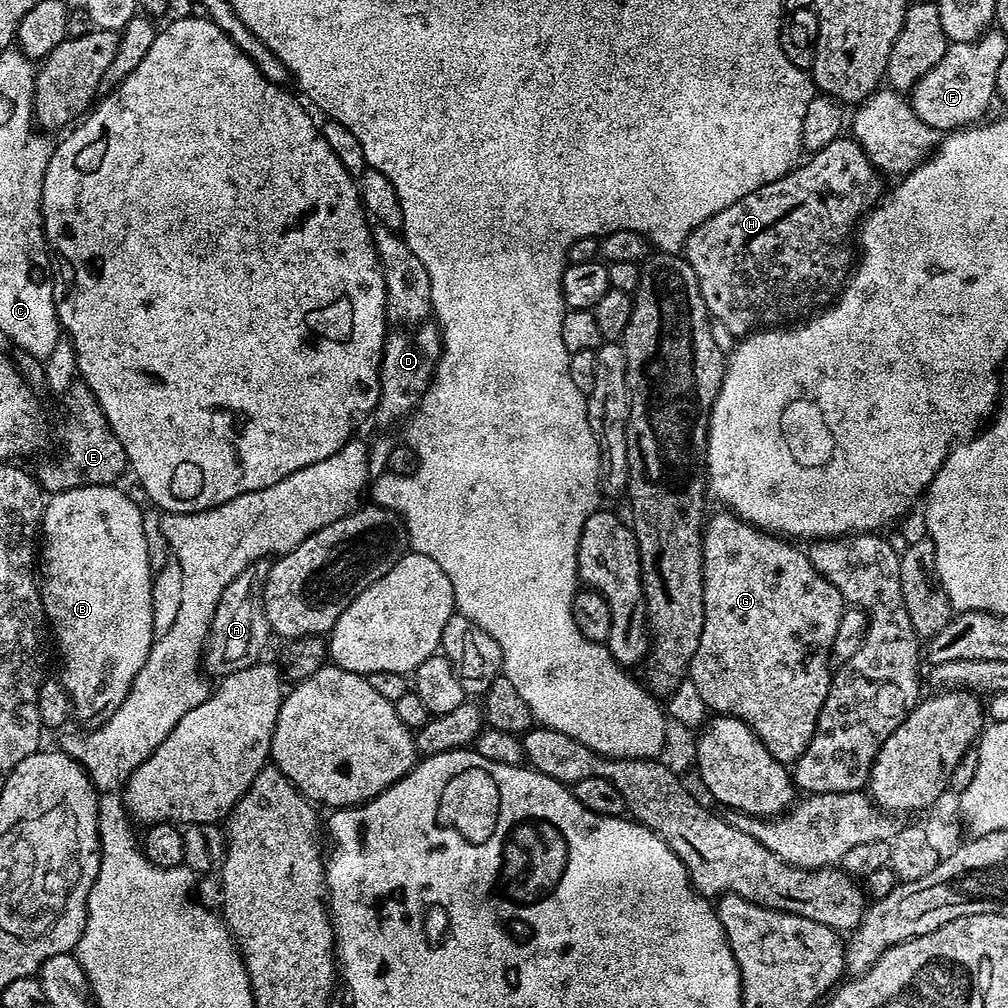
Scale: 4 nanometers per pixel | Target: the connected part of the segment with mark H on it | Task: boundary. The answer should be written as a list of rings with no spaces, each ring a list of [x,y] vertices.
[[[851,138],[835,140],[830,142],[830,146],[822,146],[822,150],[811,153],[807,159],[780,180],[770,182],[766,186],[746,194],[746,198],[738,198],[738,202],[734,202],[734,206],[726,206],[726,210],[714,214],[706,222],[702,222],[702,226],[698,226],[692,231],[690,238],[684,243],[682,255],[700,282],[701,296],[705,300],[711,319],[722,322],[722,326],[726,326],[726,330],[730,330],[732,335],[737,338],[767,329],[775,321],[772,320],[775,316],[808,318],[827,308],[839,296],[841,288],[844,287],[854,267],[854,233],[857,231],[858,221],[865,213],[875,208],[885,195],[886,187],[884,188],[883,182],[880,181],[883,180],[881,173],[877,172],[876,167],[869,162],[868,155],[864,153],[857,140]]]

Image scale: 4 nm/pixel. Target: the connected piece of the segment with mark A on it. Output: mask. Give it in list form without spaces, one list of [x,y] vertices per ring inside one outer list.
[[[253,566],[238,574],[234,582],[230,582],[230,586],[222,590],[222,598],[218,598],[218,606],[214,610],[214,618],[208,631],[208,649],[202,657],[203,667],[213,677],[216,675],[216,678],[223,678],[238,670],[246,670],[257,663],[259,656],[256,655],[268,644],[270,629],[264,617],[264,582],[260,570]]]

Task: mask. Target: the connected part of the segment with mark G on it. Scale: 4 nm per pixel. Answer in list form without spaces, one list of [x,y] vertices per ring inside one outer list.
[[[720,510],[717,516],[709,515],[704,526],[704,549],[702,558],[704,559],[704,625],[702,626],[702,638],[698,642],[698,650],[694,650],[692,663],[688,665],[688,676],[691,682],[698,688],[705,703],[707,711],[717,716],[733,716],[738,718],[749,730],[756,735],[770,750],[770,754],[777,762],[785,766],[795,765],[798,758],[810,746],[810,738],[814,738],[814,730],[818,722],[818,714],[826,702],[828,687],[832,685],[833,673],[828,672],[832,647],[834,646],[834,634],[837,633],[838,622],[841,621],[846,605],[842,594],[834,590],[818,570],[810,562],[807,551],[796,548],[795,543],[781,538],[775,534],[761,532],[759,528],[754,528],[741,520],[740,517],[732,515],[727,510]]]

